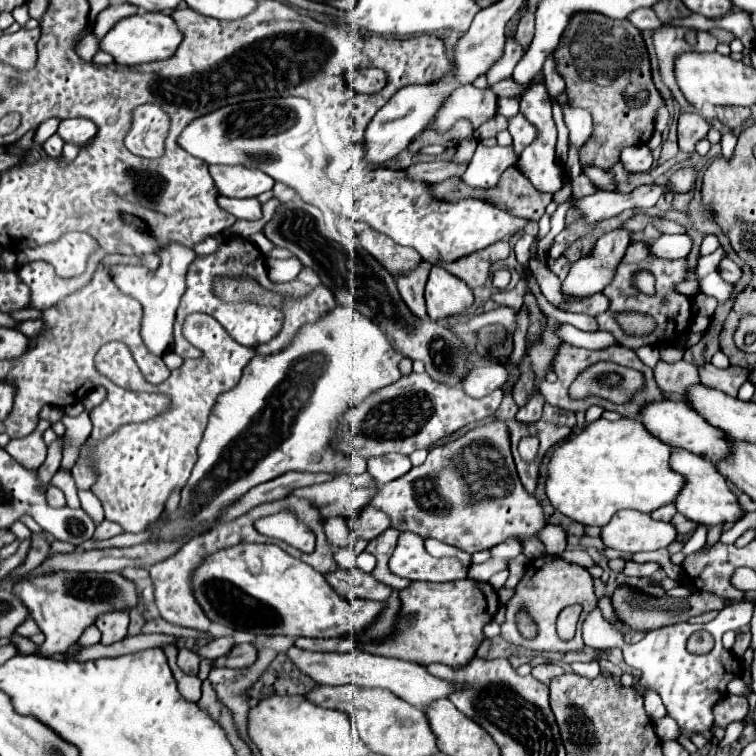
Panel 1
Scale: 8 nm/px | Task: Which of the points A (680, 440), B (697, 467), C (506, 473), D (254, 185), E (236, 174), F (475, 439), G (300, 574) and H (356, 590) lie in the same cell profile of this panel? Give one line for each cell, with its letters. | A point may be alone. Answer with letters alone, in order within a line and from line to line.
A
B
C F
D E
G
H

